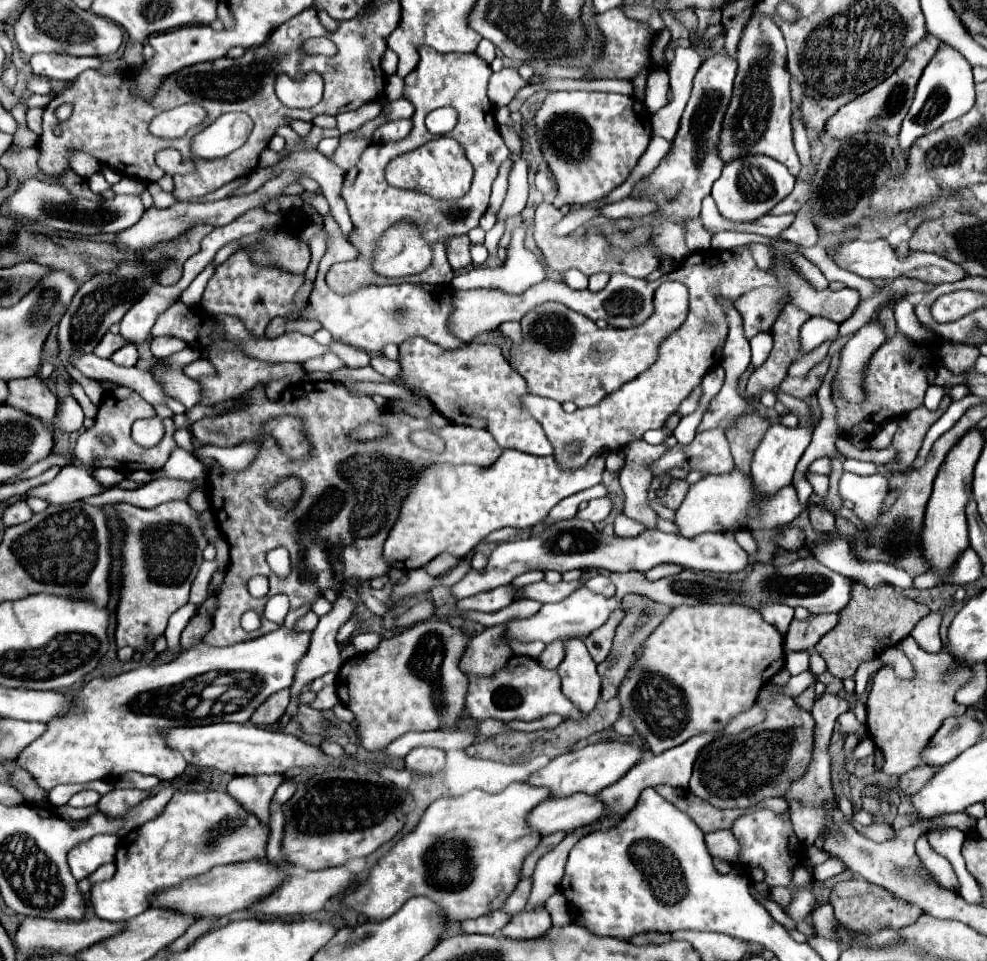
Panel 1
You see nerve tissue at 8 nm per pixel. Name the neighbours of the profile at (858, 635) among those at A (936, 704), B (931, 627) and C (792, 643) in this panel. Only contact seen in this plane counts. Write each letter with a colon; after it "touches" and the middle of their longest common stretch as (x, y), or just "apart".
A: touches (902, 640)
B: touches (918, 621)
C: touches (827, 631)

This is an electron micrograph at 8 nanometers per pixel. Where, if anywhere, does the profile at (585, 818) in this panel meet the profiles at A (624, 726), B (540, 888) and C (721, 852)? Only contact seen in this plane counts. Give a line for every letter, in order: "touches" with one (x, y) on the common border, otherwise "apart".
A: apart
B: touches (576, 828)
C: apart

